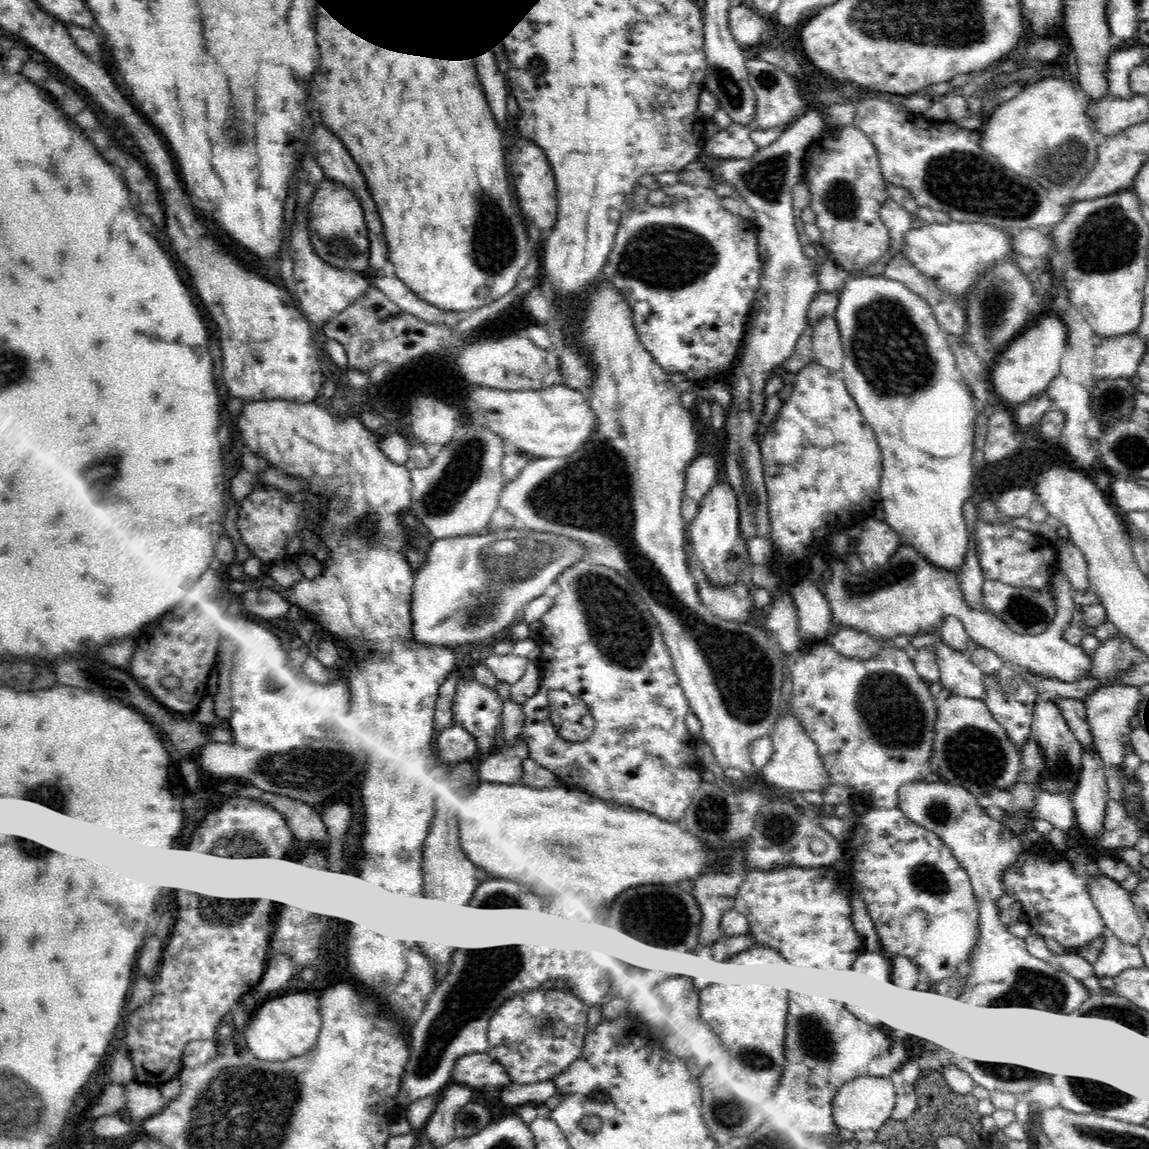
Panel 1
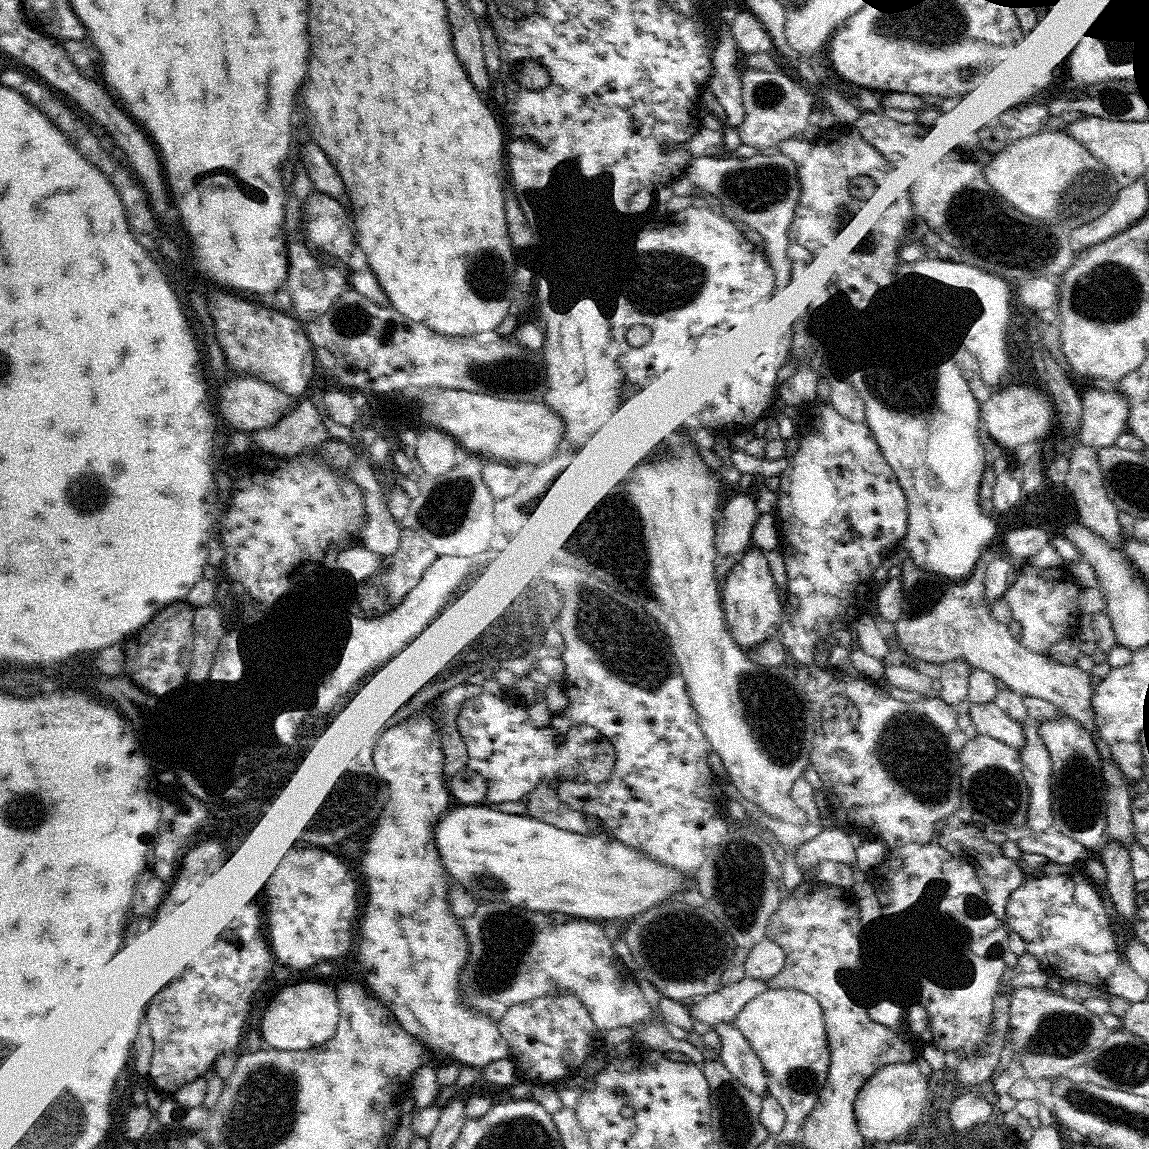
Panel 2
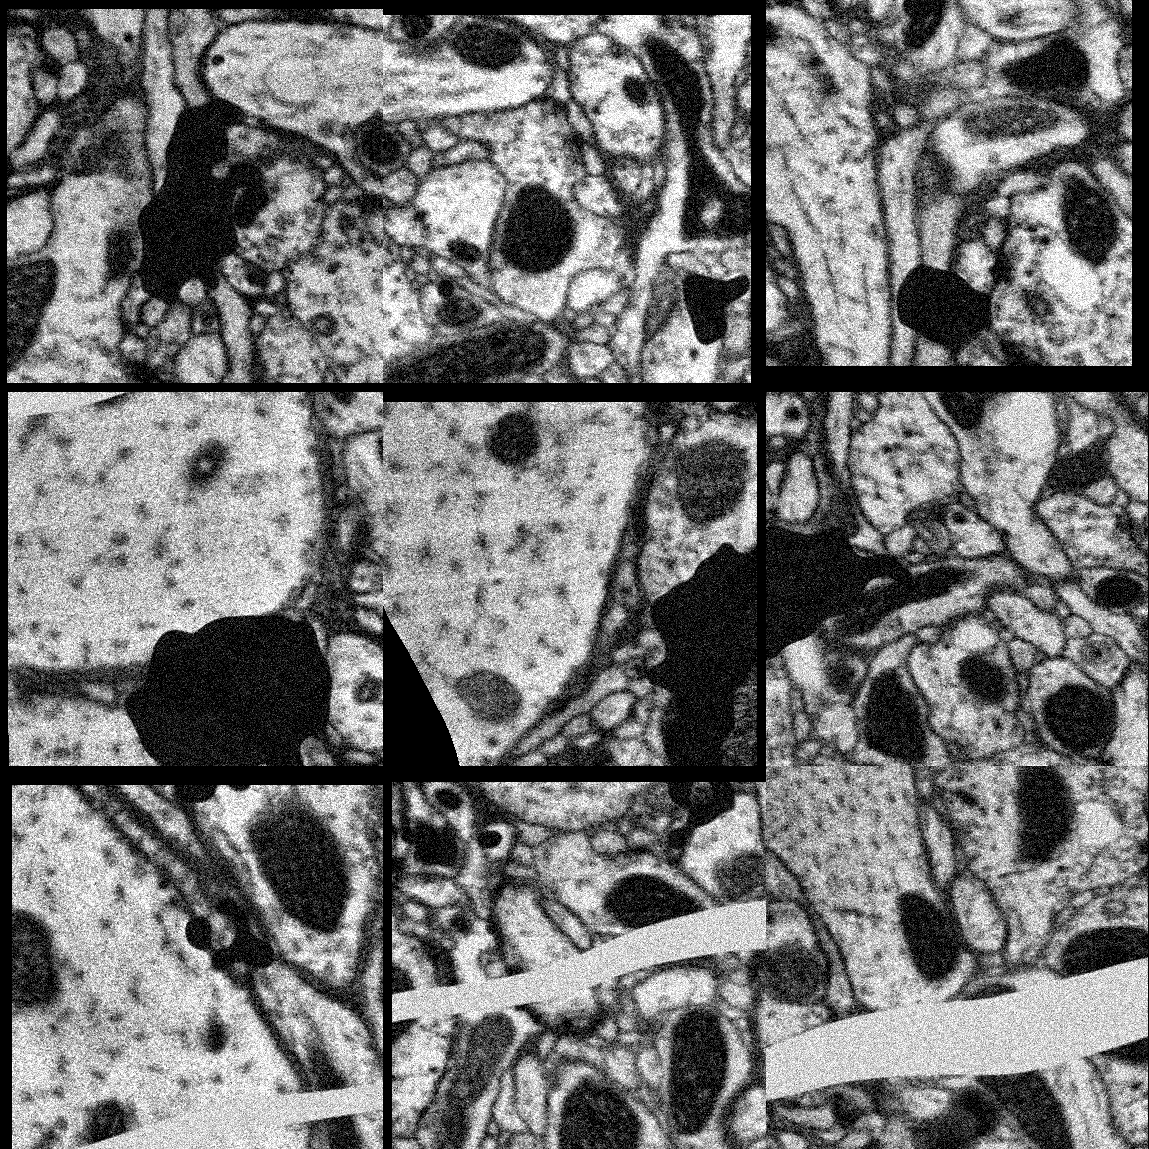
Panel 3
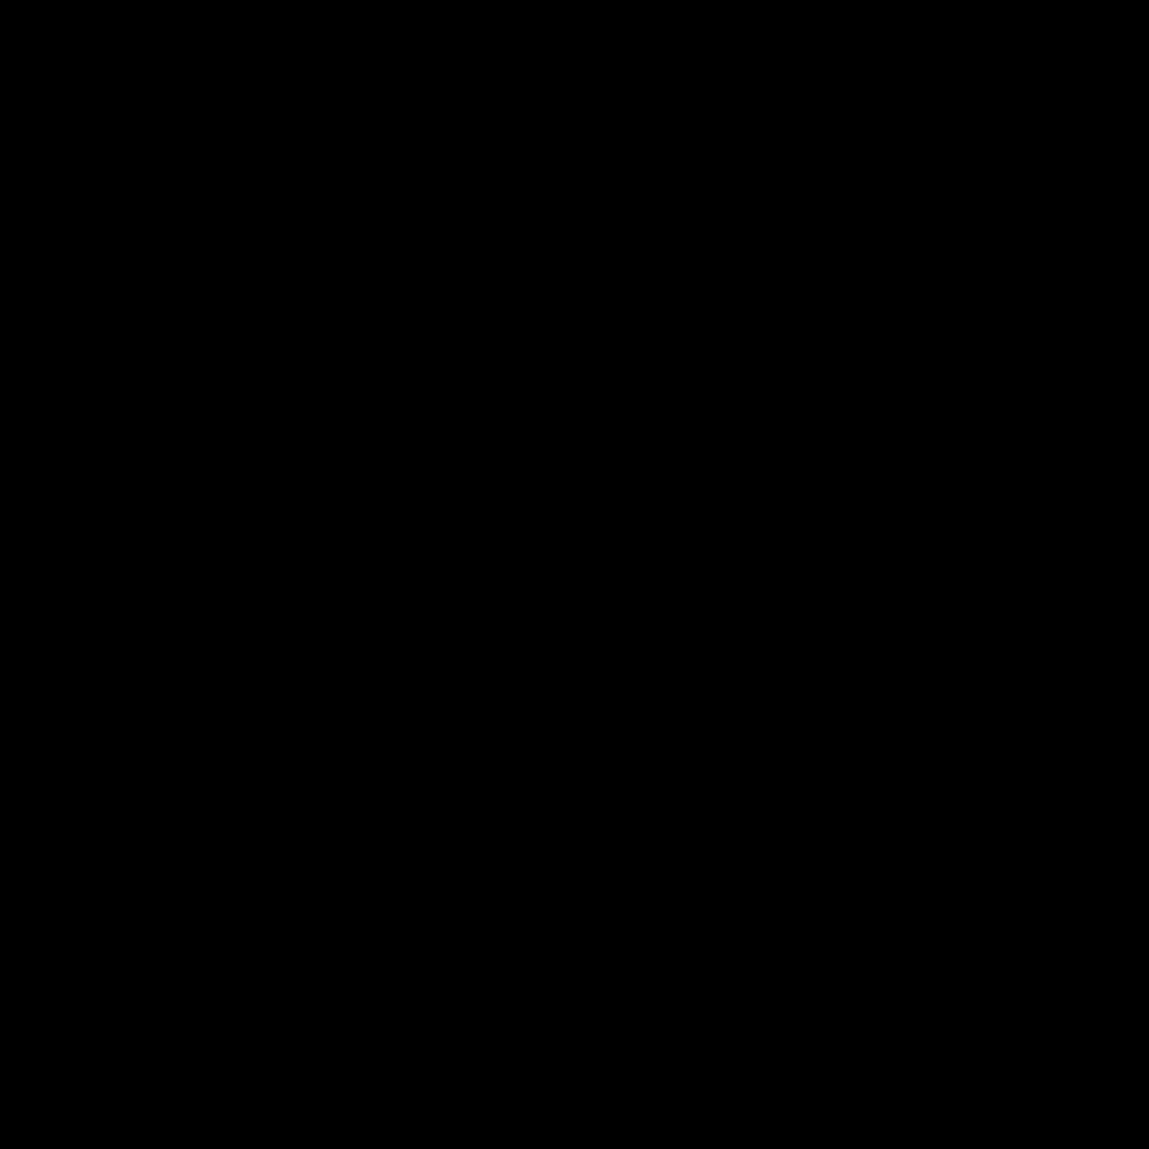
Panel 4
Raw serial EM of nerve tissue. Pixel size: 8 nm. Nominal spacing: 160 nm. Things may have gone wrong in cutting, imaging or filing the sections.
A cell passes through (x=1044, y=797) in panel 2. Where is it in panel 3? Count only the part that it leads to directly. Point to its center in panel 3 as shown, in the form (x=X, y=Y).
(x=1100, y=656)

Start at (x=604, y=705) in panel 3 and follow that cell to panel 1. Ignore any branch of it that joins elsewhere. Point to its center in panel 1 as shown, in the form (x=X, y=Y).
(x=143, y=1101)

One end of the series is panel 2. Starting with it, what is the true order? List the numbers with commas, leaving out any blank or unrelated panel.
2, 1, 3

